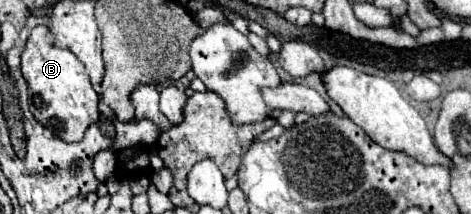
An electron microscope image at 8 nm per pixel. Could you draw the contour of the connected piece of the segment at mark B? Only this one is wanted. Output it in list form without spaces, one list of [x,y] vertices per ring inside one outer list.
[[[38,25],[30,31],[22,51],[22,75],[28,83],[30,111],[62,141],[80,141],[84,131],[98,121],[98,95],[86,75],[84,65],[68,49],[54,45],[54,37],[46,25]]]

